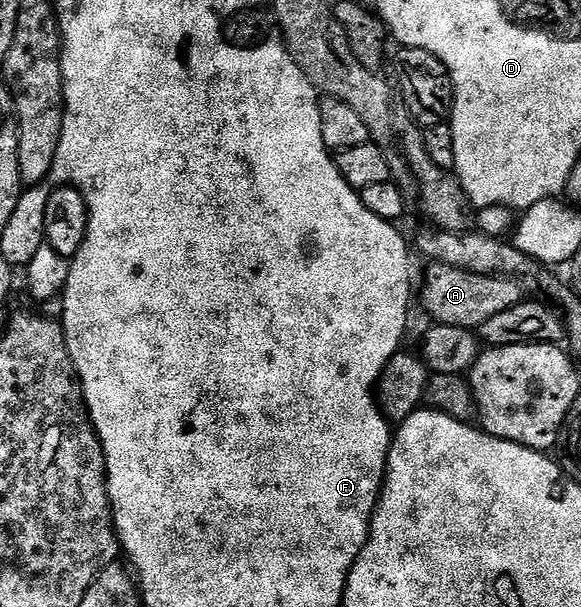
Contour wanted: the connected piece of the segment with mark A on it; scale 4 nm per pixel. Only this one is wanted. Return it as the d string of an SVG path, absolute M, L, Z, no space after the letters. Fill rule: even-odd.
M437 265L426 266L427 274L423 277L423 305L432 318L432 322L441 325L452 325L472 331L478 330L485 319L493 319L493 315L501 315L501 311L509 311L517 302L524 300L525 293L518 280L506 275L490 277L477 275L469 271L461 271L457 267Z

